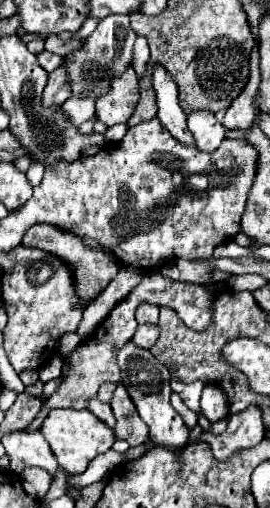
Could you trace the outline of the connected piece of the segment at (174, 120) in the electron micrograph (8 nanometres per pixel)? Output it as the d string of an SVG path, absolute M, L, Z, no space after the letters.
M161 64L151 66L151 84L153 84L155 96L157 96L157 108L159 108L157 118L161 120L161 124L179 142L193 146L193 138L191 138L191 134L187 130L187 122L185 122L185 112L179 106L177 84L173 82L171 74Z

